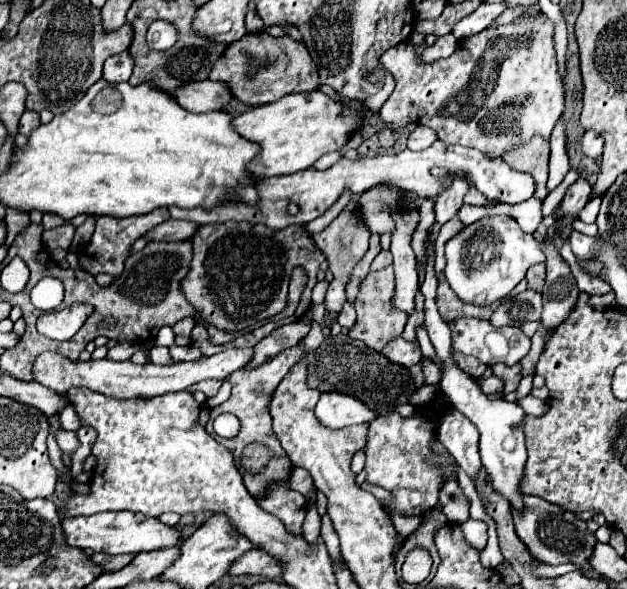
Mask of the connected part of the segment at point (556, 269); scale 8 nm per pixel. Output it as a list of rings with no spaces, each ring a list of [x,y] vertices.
[[[546,241],[546,257],[548,257],[548,263],[546,263],[546,283],[544,283],[544,289],[542,289],[542,305],[544,305],[544,311],[542,311],[542,317],[540,317],[540,327],[538,331],[532,335],[532,349],[530,353],[520,361],[522,367],[524,367],[524,375],[528,375],[532,369],[534,369],[534,363],[538,361],[538,357],[542,355],[544,351],[544,345],[546,345],[546,339],[548,335],[570,315],[570,311],[576,307],[576,301],[578,301],[578,285],[576,285],[576,279],[570,271],[570,267],[566,265],[566,261],[560,257],[558,249],[554,245],[550,245]]]

